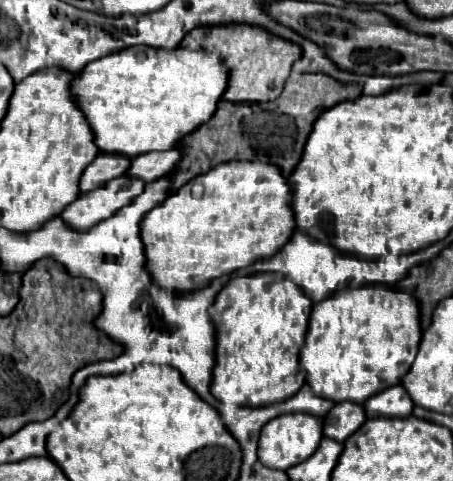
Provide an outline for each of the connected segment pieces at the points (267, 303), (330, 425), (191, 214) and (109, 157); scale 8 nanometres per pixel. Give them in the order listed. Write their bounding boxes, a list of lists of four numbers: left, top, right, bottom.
[[211,273,313,407],[325,401,367,441],[141,161,295,293],[81,153,131,193]]

